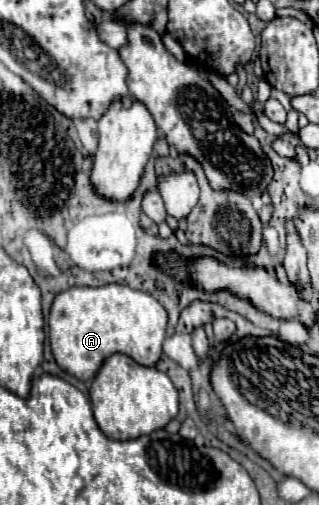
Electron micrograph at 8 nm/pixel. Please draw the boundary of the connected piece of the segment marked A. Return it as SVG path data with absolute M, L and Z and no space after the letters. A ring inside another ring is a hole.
M110 283L104 287L72 287L56 295L50 309L50 347L60 369L90 383L104 359L114 353L132 357L138 365L154 367L162 355L168 313L148 293L128 285Z

